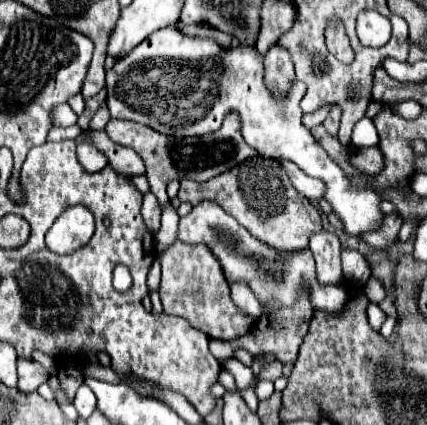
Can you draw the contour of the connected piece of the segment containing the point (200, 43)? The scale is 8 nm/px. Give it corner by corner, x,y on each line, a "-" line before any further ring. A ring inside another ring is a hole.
176,24
166,26
116,60
114,68
106,72
106,90
106,104
112,118
134,120
166,136
184,138
212,134
230,112
238,112
242,136
250,148
262,156
292,160
308,176
326,182
326,200
342,220
344,232
360,236
378,230
384,222
386,214
380,210
380,194
374,190
354,190
342,168
302,124
300,100
306,86
294,80
288,94
276,98
264,82
262,56
254,48
222,48
214,38
186,36
-
192,124
194,128
190,128

